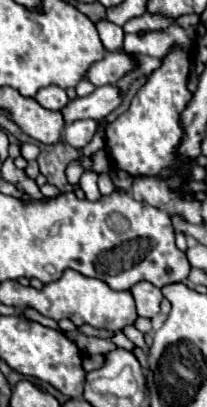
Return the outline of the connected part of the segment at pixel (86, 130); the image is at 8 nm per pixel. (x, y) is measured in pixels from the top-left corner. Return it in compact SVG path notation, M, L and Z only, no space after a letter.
M76 121L76 123L70 123L66 125L66 141L76 147L76 149L82 149L96 133L96 121Z

